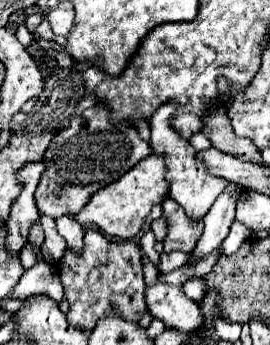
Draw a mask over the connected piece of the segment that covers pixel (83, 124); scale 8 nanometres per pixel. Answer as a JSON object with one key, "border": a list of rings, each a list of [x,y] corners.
{"border":[[[97,104],[71,120],[71,124],[51,140],[43,158],[45,172],[35,190],[37,208],[41,214],[51,218],[63,214],[75,216],[81,212],[81,208],[85,208],[85,202],[89,202],[93,192],[105,184],[111,184],[129,168],[133,168],[133,164],[151,154],[149,144],[139,136],[139,130],[133,124],[123,120],[111,122],[109,116],[109,108]]]}

